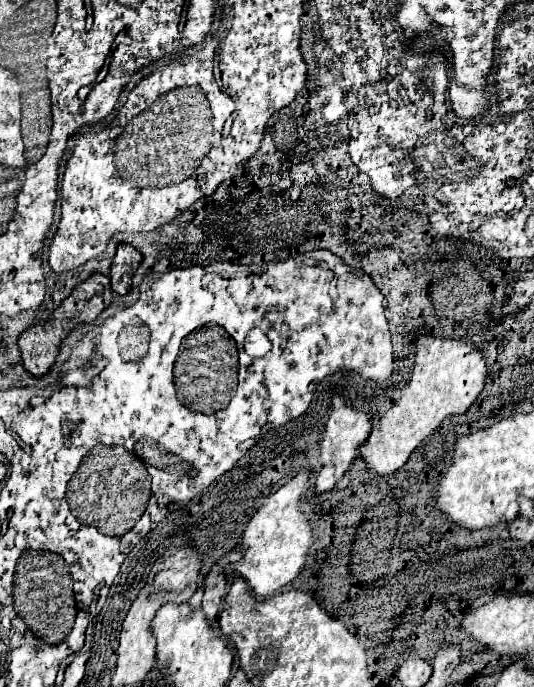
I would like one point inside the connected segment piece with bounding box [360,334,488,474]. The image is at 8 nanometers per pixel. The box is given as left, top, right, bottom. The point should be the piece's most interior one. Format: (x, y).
(449, 373)

